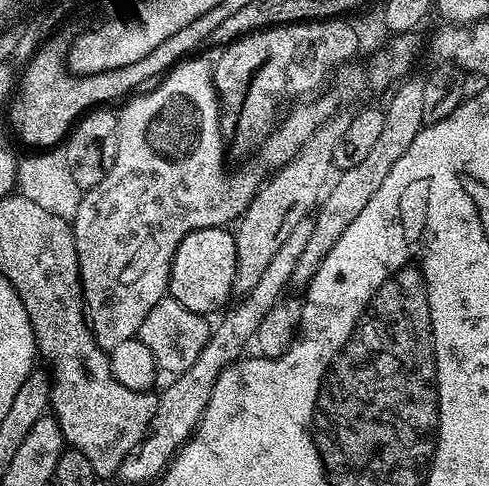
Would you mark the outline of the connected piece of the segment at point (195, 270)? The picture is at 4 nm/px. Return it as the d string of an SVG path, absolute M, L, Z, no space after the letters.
M226 227L190 232L177 246L171 263L170 299L194 312L212 314L233 296L236 266L235 237Z

